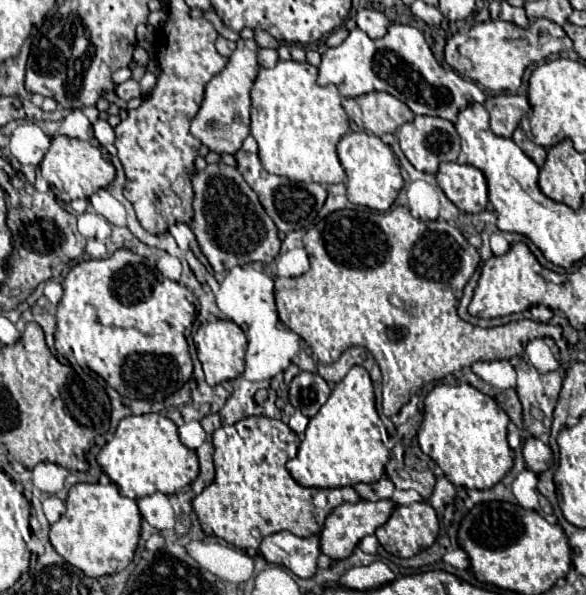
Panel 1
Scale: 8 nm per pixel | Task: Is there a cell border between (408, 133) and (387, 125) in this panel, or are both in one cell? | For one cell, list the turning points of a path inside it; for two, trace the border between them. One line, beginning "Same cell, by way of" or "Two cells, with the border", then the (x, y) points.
Two cells, with the border (415, 168), (407, 160), (407, 157), (401, 150), (401, 146), (399, 146), (397, 130), (403, 124), (413, 121), (416, 115)

